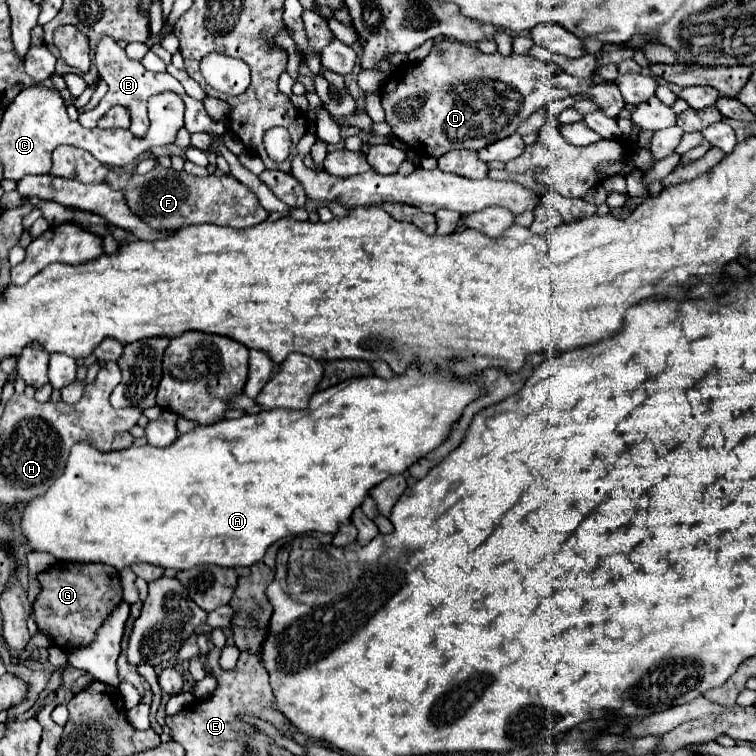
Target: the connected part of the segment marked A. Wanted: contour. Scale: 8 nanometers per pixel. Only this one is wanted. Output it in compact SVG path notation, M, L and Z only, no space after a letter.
M410 368L402 376L394 376L390 380L378 378L378 376L362 376L352 378L346 382L340 382L338 386L332 386L328 390L316 391L308 408L304 410L266 410L258 414L244 414L234 420L222 420L210 426L196 426L194 430L180 434L168 448L156 448L150 444L144 446L130 446L126 450L110 450L100 452L96 446L88 442L76 442L70 450L64 474L52 484L44 496L32 498L20 516L20 532L26 538L26 544L32 552L48 552L56 560L66 562L100 562L114 566L116 570L124 570L132 564L156 564L162 568L174 568L174 570L188 570L196 564L216 564L224 568L234 566L252 566L254 562L262 560L266 548L274 544L276 540L284 536L304 534L304 532L328 532L334 534L340 524L350 522L350 516L356 506L362 504L364 496L370 492L372 486L380 484L392 474L402 474L406 468L410 468L416 460L432 452L436 446L440 446L448 438L448 430L456 422L456 418L462 416L462 410L468 402L476 400L480 394L480 388L476 384L466 384L448 376L438 374L422 374L418 368Z

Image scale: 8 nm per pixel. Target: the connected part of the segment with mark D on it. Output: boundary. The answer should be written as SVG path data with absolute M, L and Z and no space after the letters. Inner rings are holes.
M442 40L436 42L432 52L418 64L420 66L408 66L408 80L398 76L390 78L390 84L384 86L382 108L386 122L392 126L392 134L412 150L422 152L422 156L440 158L456 148L480 150L514 134L520 122L548 102L568 96L584 94L612 118L624 108L616 84L594 84L592 78L574 78L558 66L528 54L484 54L476 46ZM402 80L406 86L400 86ZM400 102L402 108L396 108Z

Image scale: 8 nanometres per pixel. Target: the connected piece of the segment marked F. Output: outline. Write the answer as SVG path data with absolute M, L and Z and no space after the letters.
M156 164L144 176L108 170L104 182L112 184L114 188L126 190L128 206L132 208L132 212L142 216L148 224L152 224L152 228L176 230L202 222L232 228L248 228L268 218L268 212L260 206L256 194L248 186L238 182L232 174L212 174L206 178L196 178L188 172L176 172L172 168L162 168L160 164Z

